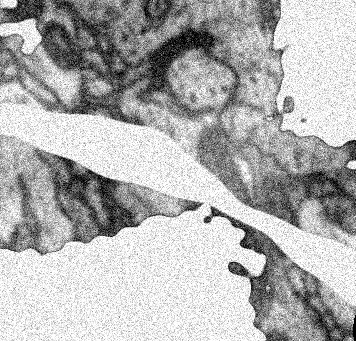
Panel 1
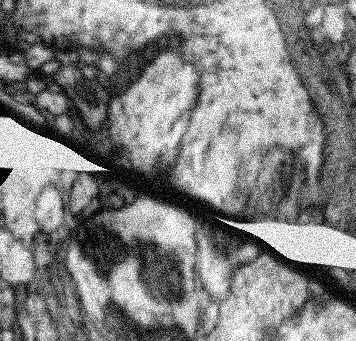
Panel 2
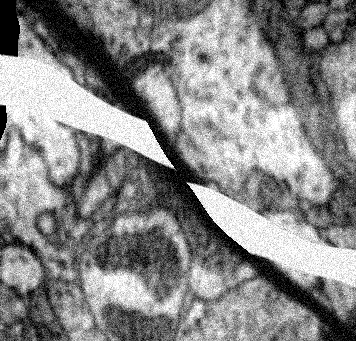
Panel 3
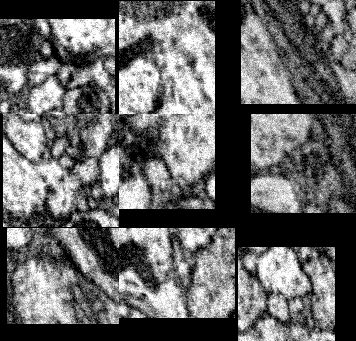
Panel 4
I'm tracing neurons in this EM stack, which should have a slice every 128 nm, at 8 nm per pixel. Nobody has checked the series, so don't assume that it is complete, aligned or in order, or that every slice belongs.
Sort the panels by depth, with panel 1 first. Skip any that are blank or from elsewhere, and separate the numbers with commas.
1, 3, 2, 4

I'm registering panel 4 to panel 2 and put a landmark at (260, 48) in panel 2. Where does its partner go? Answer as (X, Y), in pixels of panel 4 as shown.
(253, 56)

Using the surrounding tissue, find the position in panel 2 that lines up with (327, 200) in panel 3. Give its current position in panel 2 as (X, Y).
(326, 188)

